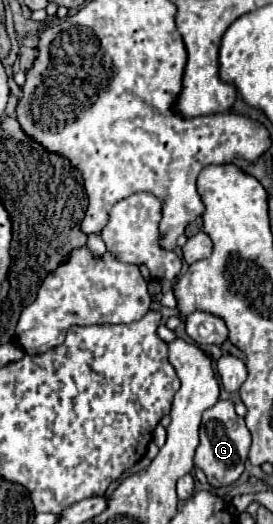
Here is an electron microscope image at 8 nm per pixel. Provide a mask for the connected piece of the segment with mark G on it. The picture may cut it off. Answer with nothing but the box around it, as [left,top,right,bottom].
[195,400,251,488]

